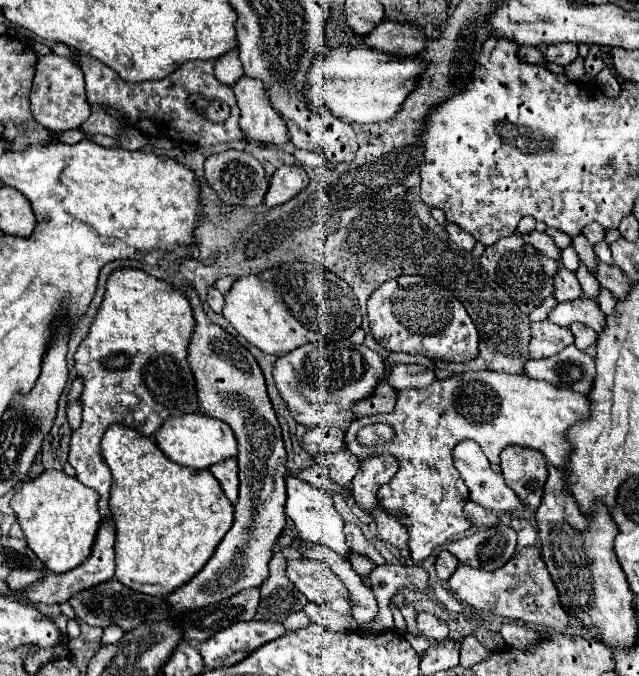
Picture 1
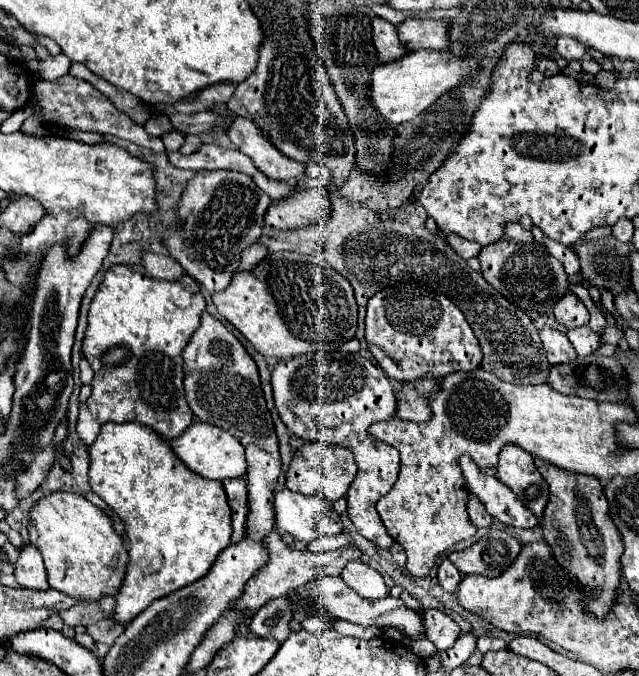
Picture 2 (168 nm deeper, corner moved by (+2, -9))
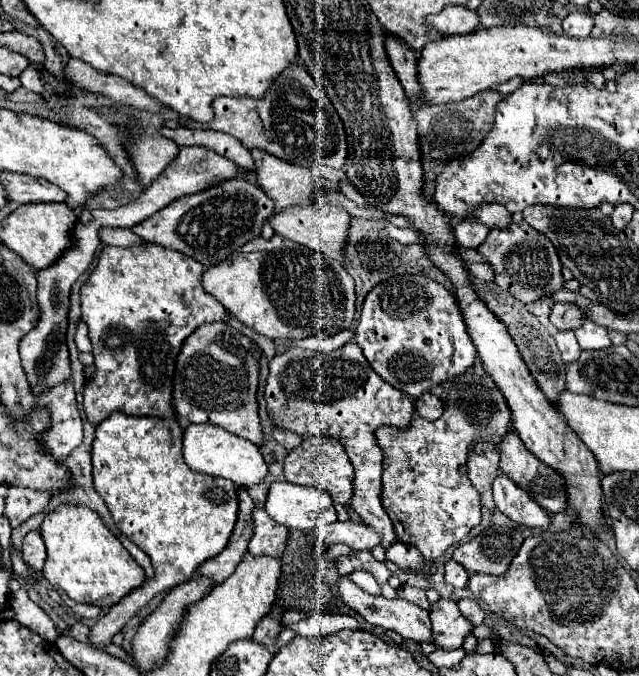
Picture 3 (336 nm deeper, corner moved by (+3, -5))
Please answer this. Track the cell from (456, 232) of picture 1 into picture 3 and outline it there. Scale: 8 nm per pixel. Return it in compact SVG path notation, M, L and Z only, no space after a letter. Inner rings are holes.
M451 220L451 226L461 248L479 248L479 244L489 234L489 228L485 228L477 220Z

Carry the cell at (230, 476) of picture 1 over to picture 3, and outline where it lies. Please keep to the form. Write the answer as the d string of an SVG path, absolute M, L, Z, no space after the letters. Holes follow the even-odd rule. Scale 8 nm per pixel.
M237 486L237 498L239 498L239 518L237 518L237 524L235 524L235 530L227 548L221 554L209 558L199 570L199 574L213 578L215 584L223 582L241 564L249 546L249 538L253 536L255 502L249 496L245 486Z

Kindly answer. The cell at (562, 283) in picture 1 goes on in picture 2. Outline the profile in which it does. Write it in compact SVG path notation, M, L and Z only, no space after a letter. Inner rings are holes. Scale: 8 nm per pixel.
M566 292L566 296L562 296L554 306L554 318L558 324L570 330L588 322L588 310L574 292Z

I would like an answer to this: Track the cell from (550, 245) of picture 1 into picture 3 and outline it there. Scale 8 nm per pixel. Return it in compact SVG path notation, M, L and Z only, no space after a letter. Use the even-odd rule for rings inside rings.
M487 204L487 206L481 206L479 212L477 212L477 220L481 224L485 224L487 228L509 228L509 224L513 222L511 220L511 212L507 212L505 208L501 208L501 204Z

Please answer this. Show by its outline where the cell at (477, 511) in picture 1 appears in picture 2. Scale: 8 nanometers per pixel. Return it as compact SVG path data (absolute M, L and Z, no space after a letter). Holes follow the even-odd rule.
M470 494L468 500L468 514L476 528L488 528L492 524L492 516L486 512L486 508L482 508L482 502L474 494Z

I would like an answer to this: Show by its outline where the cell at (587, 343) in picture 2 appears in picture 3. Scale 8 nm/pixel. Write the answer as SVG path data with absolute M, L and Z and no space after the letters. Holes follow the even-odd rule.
M585 320L583 326L575 330L575 336L577 336L577 342L579 342L579 346L583 350L599 350L599 348L611 346L607 330L601 328L601 326L597 326L591 320Z

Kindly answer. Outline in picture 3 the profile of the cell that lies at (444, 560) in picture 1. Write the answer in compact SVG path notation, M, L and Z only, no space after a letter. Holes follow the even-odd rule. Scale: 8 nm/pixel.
M447 560L445 562L445 582L451 584L453 588L465 588L469 580L469 574L465 572L465 568L461 568L461 564L457 564L455 560Z

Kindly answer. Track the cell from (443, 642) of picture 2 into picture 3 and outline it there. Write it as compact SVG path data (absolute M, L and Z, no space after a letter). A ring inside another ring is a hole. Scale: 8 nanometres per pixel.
M439 598L431 606L431 624L433 624L433 640L437 648L443 650L461 648L465 636L473 630L473 626L461 616L457 604L445 598Z

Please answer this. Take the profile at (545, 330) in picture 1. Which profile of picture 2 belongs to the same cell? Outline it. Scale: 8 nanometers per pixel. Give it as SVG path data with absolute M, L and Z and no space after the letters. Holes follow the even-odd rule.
M542 328L540 338L542 338L542 344L544 344L550 364L566 364L566 362L578 358L578 354L574 352L566 334L552 330L552 328Z

